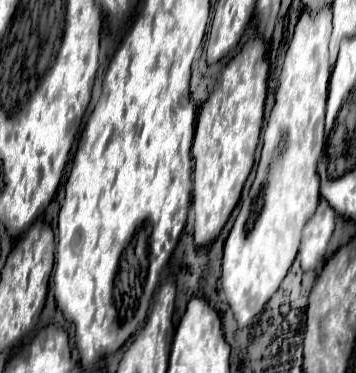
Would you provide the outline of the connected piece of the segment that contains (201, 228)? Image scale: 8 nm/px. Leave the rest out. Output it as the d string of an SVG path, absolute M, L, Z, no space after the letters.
M255 36L249 40L239 56L235 56L221 72L221 80L215 84L215 90L211 92L209 100L203 104L199 118L197 118L197 130L193 140L191 154L193 157L193 189L192 203L195 210L195 226L193 236L197 246L209 246L217 236L221 234L223 226L227 224L231 212L235 210L241 190L245 186L245 180L253 168L253 154L255 146L261 134L261 122L263 122L263 108L265 108L265 94L267 94L267 76L269 76L269 62L267 62L267 48L263 44L261 36Z

